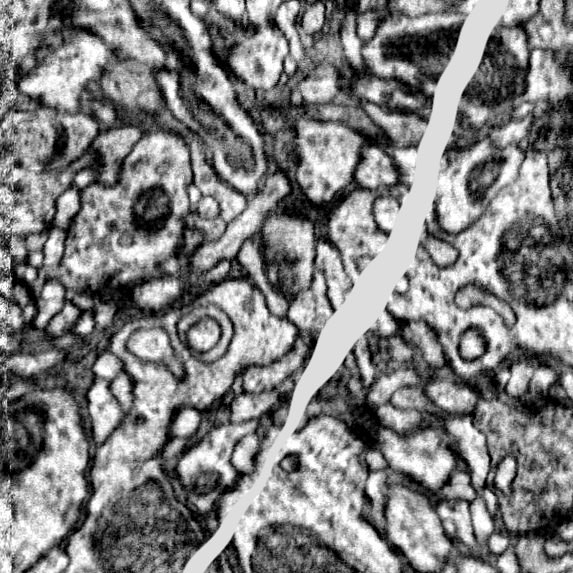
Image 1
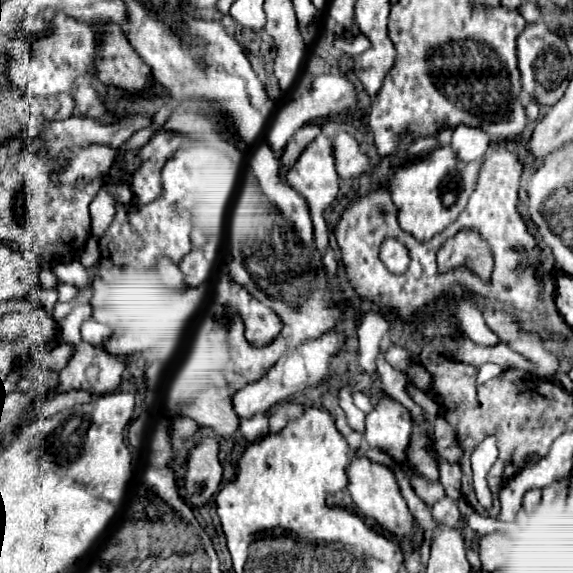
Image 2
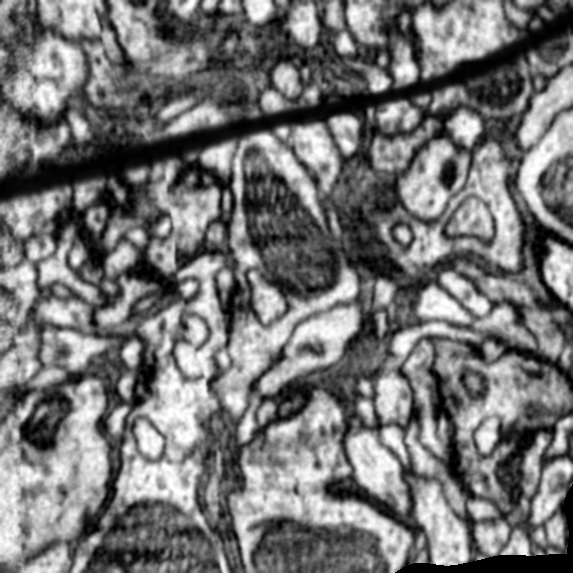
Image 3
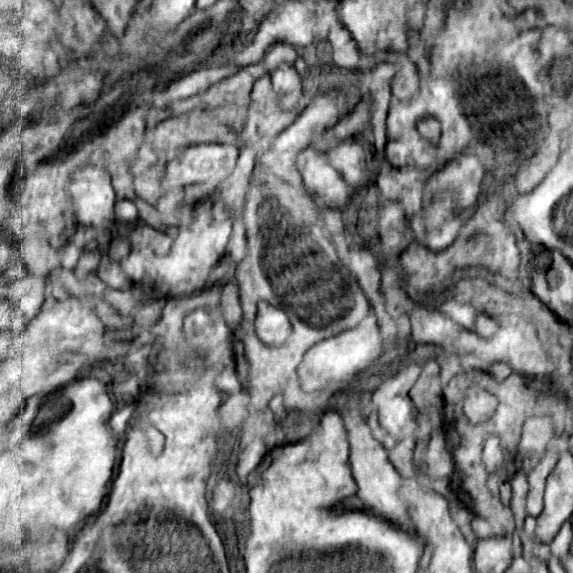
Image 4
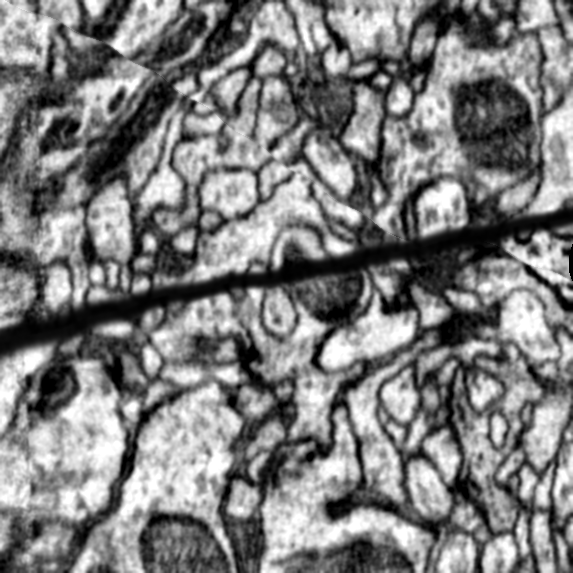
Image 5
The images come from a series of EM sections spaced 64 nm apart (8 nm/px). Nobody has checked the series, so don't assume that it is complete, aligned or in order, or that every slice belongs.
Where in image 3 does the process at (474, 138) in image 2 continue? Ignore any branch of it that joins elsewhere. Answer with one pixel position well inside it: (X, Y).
(465, 127)

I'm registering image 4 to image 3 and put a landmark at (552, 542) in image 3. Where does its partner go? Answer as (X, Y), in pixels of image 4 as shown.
(557, 560)

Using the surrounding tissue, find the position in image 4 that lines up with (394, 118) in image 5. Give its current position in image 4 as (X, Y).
(401, 106)

